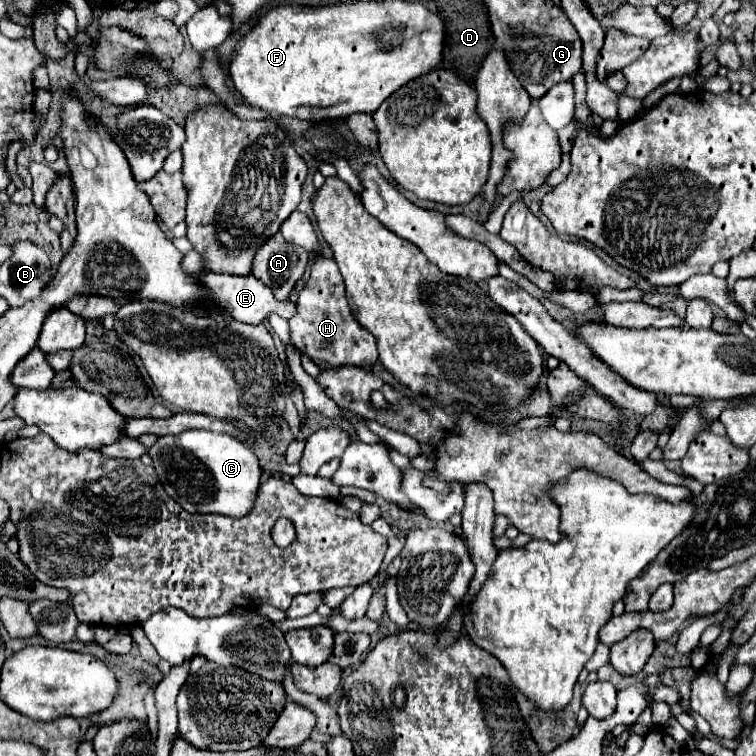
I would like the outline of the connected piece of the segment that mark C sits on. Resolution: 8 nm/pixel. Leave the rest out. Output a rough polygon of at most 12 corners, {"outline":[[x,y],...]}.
{"outline":[[192,429],[148,455],[188,513],[240,517],[262,469],[236,437]]}

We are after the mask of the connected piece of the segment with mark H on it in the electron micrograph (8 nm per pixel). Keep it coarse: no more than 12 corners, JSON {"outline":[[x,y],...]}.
{"outline":[[320,257],[288,321],[320,369],[378,361],[336,261]]}

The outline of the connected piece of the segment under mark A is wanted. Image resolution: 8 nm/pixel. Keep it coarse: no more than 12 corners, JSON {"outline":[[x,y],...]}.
{"outline":[[280,233],[264,243],[252,275],[288,299],[308,251]]}

